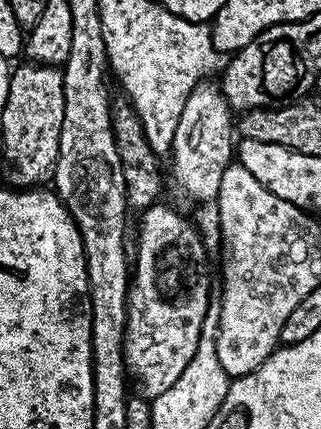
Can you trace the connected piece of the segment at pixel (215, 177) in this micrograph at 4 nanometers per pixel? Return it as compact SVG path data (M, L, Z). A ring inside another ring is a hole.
M201 81L192 90L190 97L186 97L186 105L182 108L182 117L178 117L178 129L174 133L170 152L172 179L176 182L176 187L182 194L189 195L190 198L197 199L200 203L206 202L207 199L215 200L219 196L222 173L226 173L229 163L233 162L234 159L232 131L234 135L234 115L228 106L224 92L220 90L219 82Z

